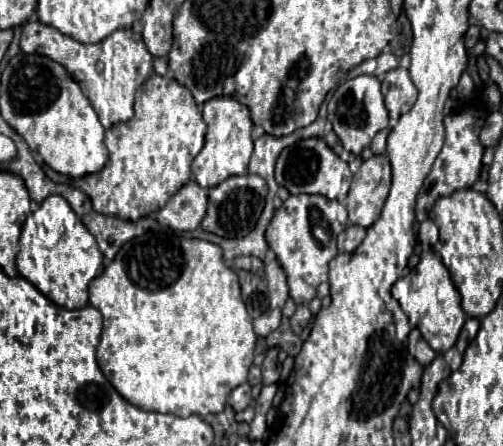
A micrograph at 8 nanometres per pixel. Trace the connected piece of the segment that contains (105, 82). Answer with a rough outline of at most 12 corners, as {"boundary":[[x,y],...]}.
{"boundary":[[27,22],[25,54],[65,66],[103,128],[133,118],[153,74],[141,34],[81,44]]}

